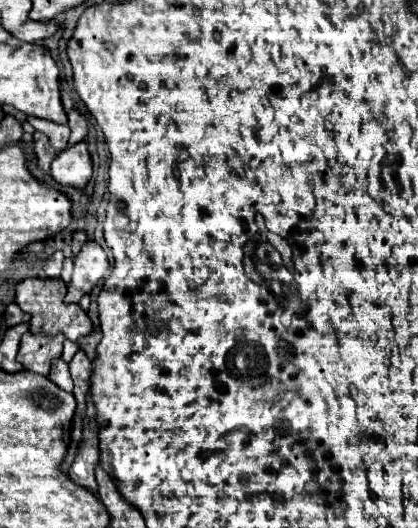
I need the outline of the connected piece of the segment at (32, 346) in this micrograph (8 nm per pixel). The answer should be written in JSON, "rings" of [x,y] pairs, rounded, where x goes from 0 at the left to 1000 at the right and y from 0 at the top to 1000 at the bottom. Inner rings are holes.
{"rings":[[[65,629],[50,644],[50,659],[45,659],[41,678],[65,701],[98,708],[98,712],[112,712],[122,686],[146,674],[151,648],[156,648],[156,636],[146,636],[146,633],[108,636],[108,633]]]}

